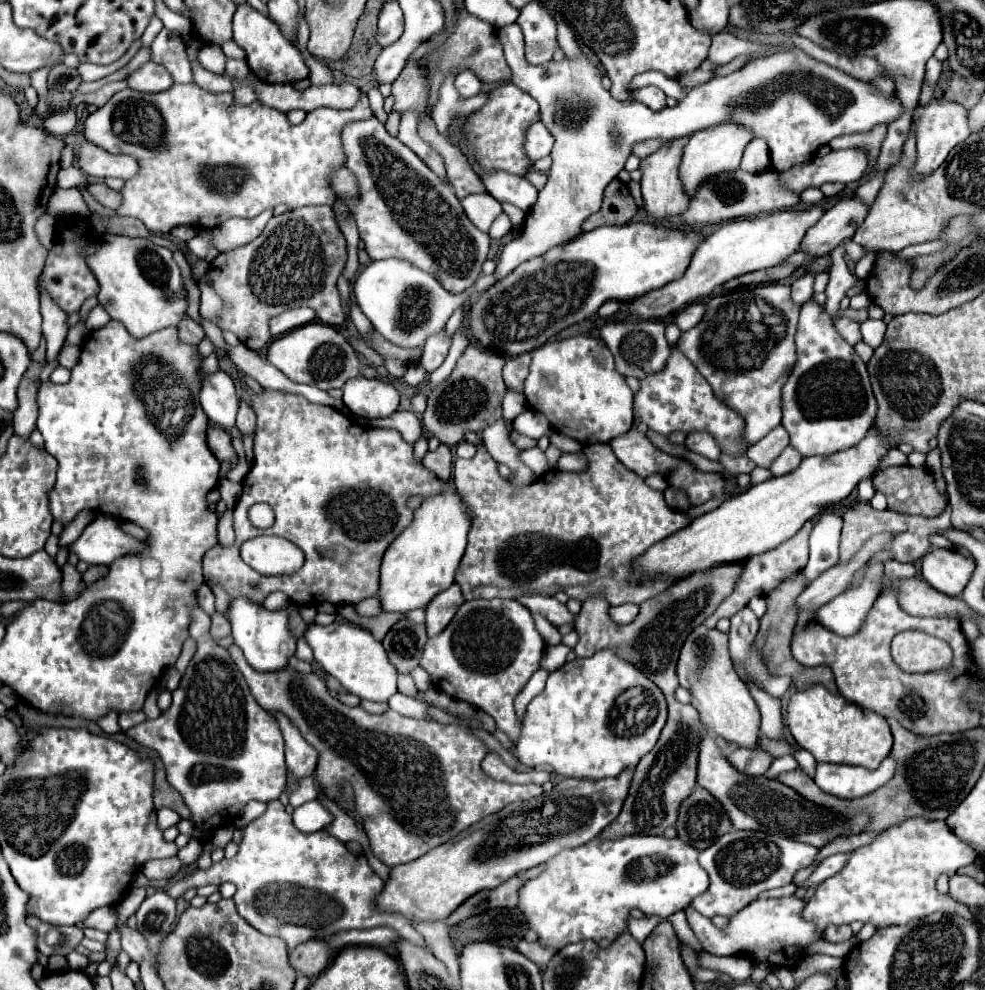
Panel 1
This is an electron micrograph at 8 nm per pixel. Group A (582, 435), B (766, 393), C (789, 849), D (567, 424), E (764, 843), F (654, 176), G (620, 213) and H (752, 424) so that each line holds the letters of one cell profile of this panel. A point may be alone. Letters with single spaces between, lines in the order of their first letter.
A D
B H
C E
F
G

